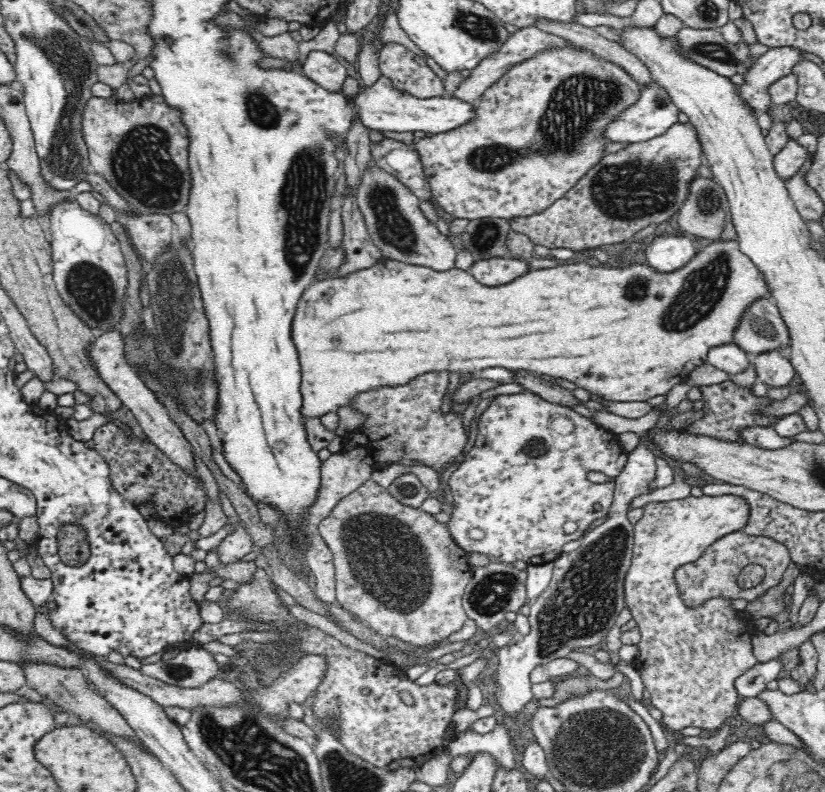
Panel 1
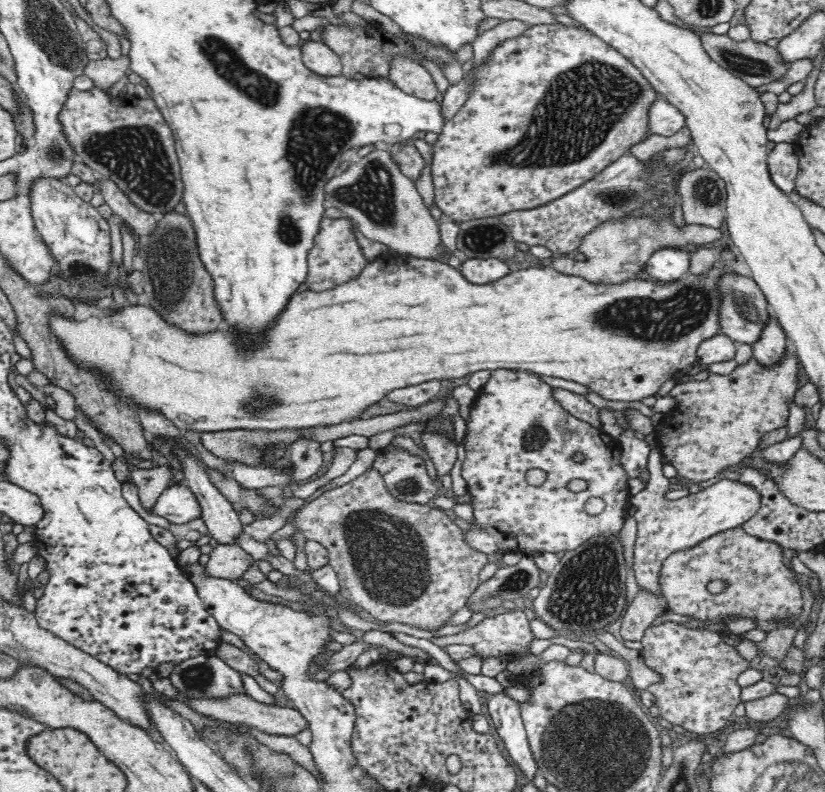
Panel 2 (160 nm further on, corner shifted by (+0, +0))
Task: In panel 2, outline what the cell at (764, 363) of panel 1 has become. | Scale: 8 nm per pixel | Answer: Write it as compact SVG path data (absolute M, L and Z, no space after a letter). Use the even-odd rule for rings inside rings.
M770 312L768 322L764 324L764 328L760 332L760 338L752 344L753 357L764 366L776 364L784 356L788 344L787 335L775 315Z

